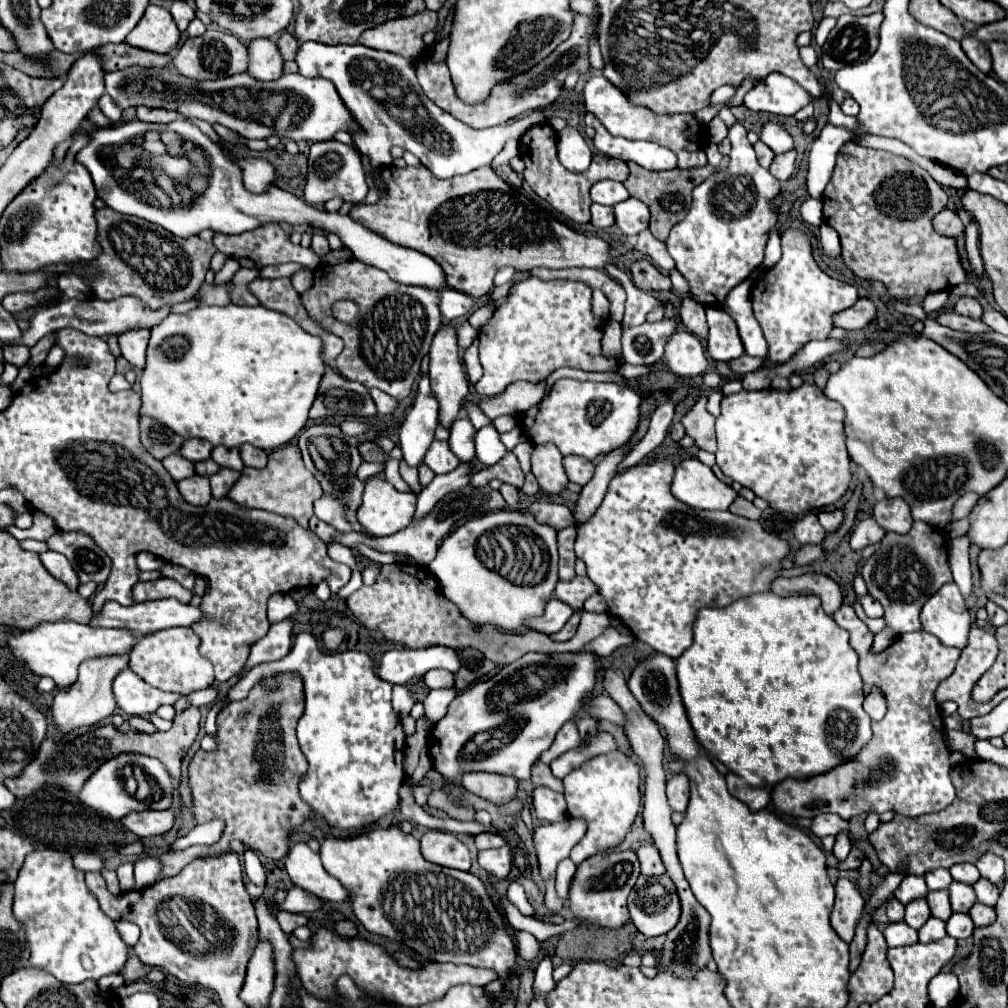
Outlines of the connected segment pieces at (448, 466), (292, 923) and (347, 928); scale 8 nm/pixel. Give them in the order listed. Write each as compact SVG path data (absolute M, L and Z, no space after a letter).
M435 440L433 446L427 450L425 454L425 460L423 460L435 474L447 474L451 470L457 468L459 464L459 458L449 450L449 442L441 442L441 440Z
M285 910L277 912L277 920L281 924L281 930L285 930L285 934L291 934L297 926L307 924L307 918L303 914L293 914L293 912L285 912Z
M349 920L337 922L337 924L335 924L335 930L337 930L337 934L343 936L343 938L353 938L353 936L357 936L357 928L355 928L355 924L349 922Z

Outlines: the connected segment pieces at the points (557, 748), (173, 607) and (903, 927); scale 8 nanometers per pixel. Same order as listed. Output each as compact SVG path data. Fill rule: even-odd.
M569 720L565 722L565 726L557 732L557 738L553 742L553 746L541 756L541 762L545 764L551 764L551 760L555 760L557 756L561 756L563 752L571 750L571 748L577 748L581 744L581 736L579 736L579 730L577 730L577 724L575 720Z
M155 600L155 602L141 602L141 604L133 604L133 606L121 606L117 602L107 602L103 606L103 610L93 616L89 626L103 626L103 628L125 628L125 630L133 630L135 634L151 634L157 630L165 630L165 628L173 628L173 626L193 626L197 622L201 622L205 618L205 614L191 606L191 604L181 604L177 600Z
M905 922L887 924L883 934L885 934L889 946L907 946L907 944L915 944L917 942L917 930L913 930Z

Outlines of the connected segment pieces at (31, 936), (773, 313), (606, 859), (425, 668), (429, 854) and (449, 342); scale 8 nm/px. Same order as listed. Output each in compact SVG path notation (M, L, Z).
M35 850L25 858L25 864L15 882L13 912L17 920L25 922L27 942L31 946L31 966L49 970L63 984L79 984L85 980L99 980L101 976L121 972L127 960L127 944L121 940L115 922L101 912L95 896L87 890L85 874L73 870L71 856L55 850Z
M787 230L781 236L783 258L779 264L765 272L765 280L753 286L753 314L759 322L769 344L771 362L787 362L809 340L825 340L833 330L831 316L857 302L857 288L841 280L829 278L819 270L811 254L809 238L801 230Z
M633 850L623 852L609 852L609 854L595 854L587 858L581 866L577 866L569 898L571 910L577 918L603 926L603 928L619 928L629 920L627 910L627 896L629 890L635 886L639 878L639 860Z
M447 646L409 648L403 652L385 652L377 668L377 676L389 684L405 684L413 676L423 676L433 668L445 668L457 672L461 666L459 656Z
M439 830L425 832L421 838L421 852L425 860L439 866L465 870L465 872L471 868L471 854L467 846L447 832L439 832Z
M443 322L441 328L437 330L437 334L435 334L433 342L431 342L429 356L431 356L429 380L431 380L433 394L435 394L437 400L439 400L439 422L449 428L451 422L457 418L461 406L463 406L463 398L465 398L467 392L469 392L469 382L467 382L467 376L465 376L465 372L463 372L463 364L461 364L461 358L459 358L457 332L455 332L455 328L453 328L449 322Z

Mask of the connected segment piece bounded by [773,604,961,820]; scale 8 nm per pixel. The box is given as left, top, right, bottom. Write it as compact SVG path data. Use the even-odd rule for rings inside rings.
M843 604L833 614L833 618L841 628L845 628L851 634L851 646L859 654L859 674L869 690L877 688L883 694L883 698L887 702L887 714L883 716L883 720L871 724L873 738L871 738L869 746L865 746L865 750L861 750L861 754L857 754L857 758L851 758L849 762L843 762L841 766L835 766L833 770L827 770L825 774L811 776L807 780L789 778L785 782L779 782L773 788L773 804L777 806L777 810L781 810L785 814L799 816L799 818L815 818L817 814L823 814L823 812L835 812L845 820L849 820L851 816L857 816L857 814L867 814L867 812L883 814L887 810L891 810L895 814L917 818L917 816L939 812L939 810L947 808L955 800L955 788L953 788L953 782L949 776L951 752L945 744L943 716L941 716L939 704L935 700L935 690L941 680L945 680L953 674L961 650L947 648L935 636L921 630L921 632L901 634L901 638L897 638L893 642L893 646L885 648L883 652L871 652L873 632L855 614L853 606Z

